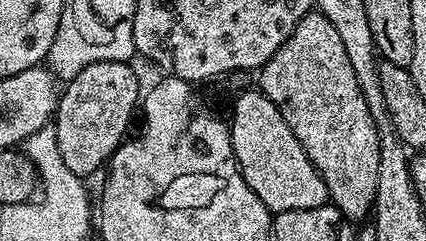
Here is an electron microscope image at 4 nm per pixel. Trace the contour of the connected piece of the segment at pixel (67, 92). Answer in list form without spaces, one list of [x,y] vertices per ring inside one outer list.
[[[124,60],[92,62],[92,66],[84,66],[84,70],[80,70],[80,74],[63,87],[66,89],[61,89],[52,127],[64,166],[68,166],[68,170],[77,176],[89,177],[89,172],[96,171],[101,164],[103,167],[118,145],[127,139],[126,131],[130,128],[134,107],[140,104],[138,76],[130,67]]]

